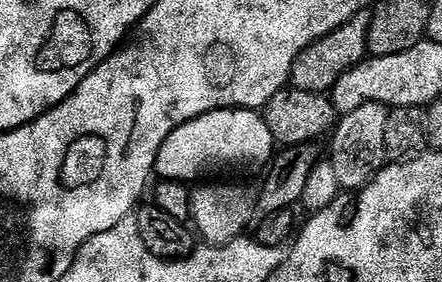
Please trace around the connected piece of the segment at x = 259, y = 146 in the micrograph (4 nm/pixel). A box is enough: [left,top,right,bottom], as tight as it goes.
[155,108,276,182]

